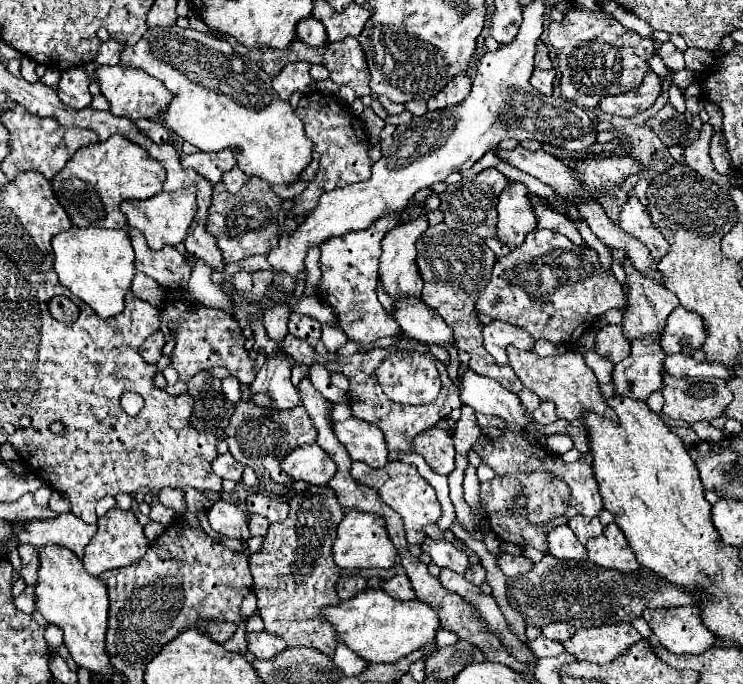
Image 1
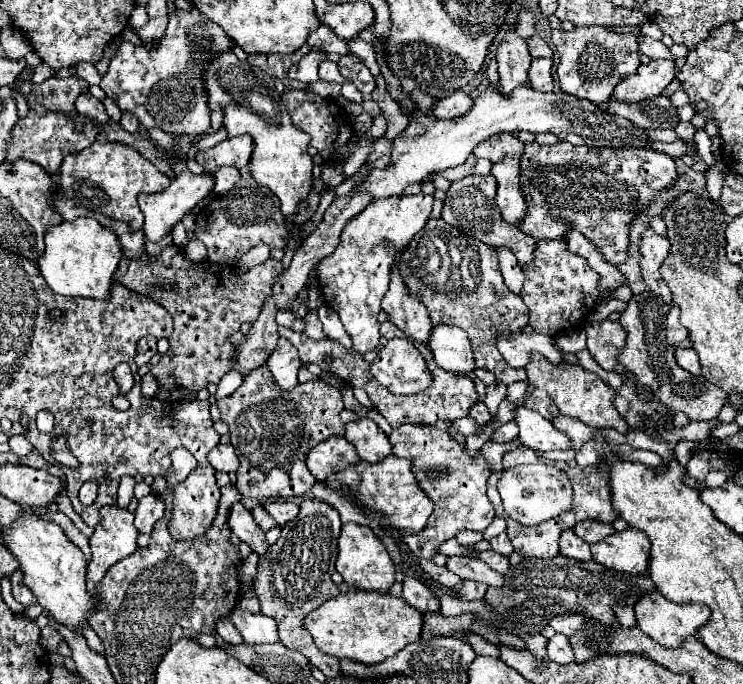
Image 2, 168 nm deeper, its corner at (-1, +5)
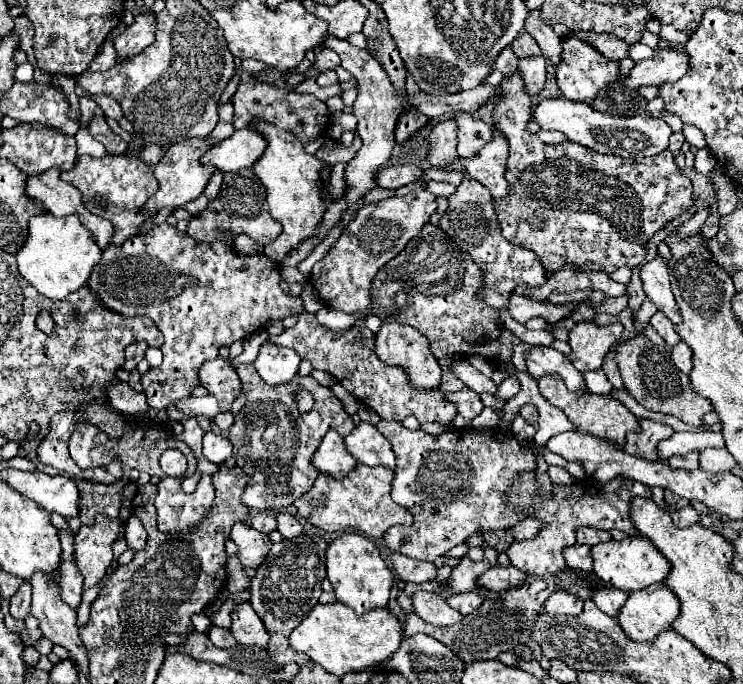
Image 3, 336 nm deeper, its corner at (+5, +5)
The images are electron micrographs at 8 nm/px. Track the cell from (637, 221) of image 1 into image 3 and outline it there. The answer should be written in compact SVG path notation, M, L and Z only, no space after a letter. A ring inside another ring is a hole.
M656 255L652 261L642 265L640 279L644 285L646 297L658 307L658 311L662 311L672 323L680 323L682 317L678 313L678 305L676 305L672 289L670 289L666 261L660 255Z

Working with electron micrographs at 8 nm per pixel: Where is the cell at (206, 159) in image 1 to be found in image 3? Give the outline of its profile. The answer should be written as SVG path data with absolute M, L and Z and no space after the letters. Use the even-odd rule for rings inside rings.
M250 127L234 131L228 139L220 141L200 157L200 163L212 165L222 171L238 171L242 167L252 167L264 153L266 141L258 131Z

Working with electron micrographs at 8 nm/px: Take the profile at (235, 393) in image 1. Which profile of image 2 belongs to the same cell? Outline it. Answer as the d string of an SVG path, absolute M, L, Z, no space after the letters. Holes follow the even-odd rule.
M234 371L226 373L226 375L222 377L222 381L218 383L216 397L220 399L220 397L228 397L228 395L232 395L232 393L242 385L242 381L244 381L244 379L242 379L238 373L234 373Z

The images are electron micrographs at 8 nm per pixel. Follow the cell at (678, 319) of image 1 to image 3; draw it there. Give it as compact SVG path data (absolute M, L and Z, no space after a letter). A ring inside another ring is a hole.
M658 311L658 313L650 319L650 323L652 323L654 331L656 331L668 345L676 345L676 343L680 343L680 335L674 331L674 325L666 319L664 313Z

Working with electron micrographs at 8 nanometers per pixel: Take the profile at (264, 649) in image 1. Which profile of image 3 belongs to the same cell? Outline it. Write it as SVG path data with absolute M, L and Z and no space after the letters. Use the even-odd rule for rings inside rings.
M248 601L234 607L230 631L242 645L268 645L268 631L264 631L264 623L260 623L260 617L256 615L256 611L252 611L252 605Z

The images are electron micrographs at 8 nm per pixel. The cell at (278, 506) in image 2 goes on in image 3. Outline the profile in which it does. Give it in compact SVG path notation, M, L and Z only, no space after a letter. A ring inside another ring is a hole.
M274 511L274 517L276 517L276 521L278 521L278 531L282 533L282 537L292 539L292 537L302 535L304 527L302 527L302 523L296 519L296 515L286 513L286 511Z

